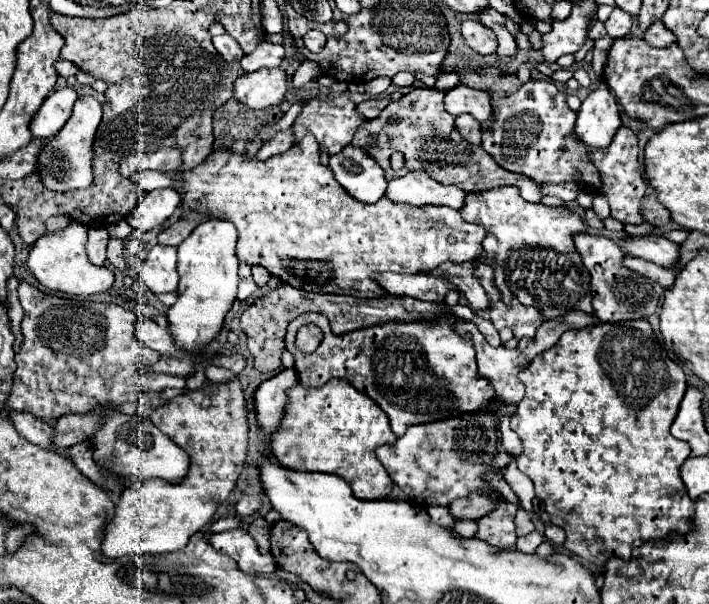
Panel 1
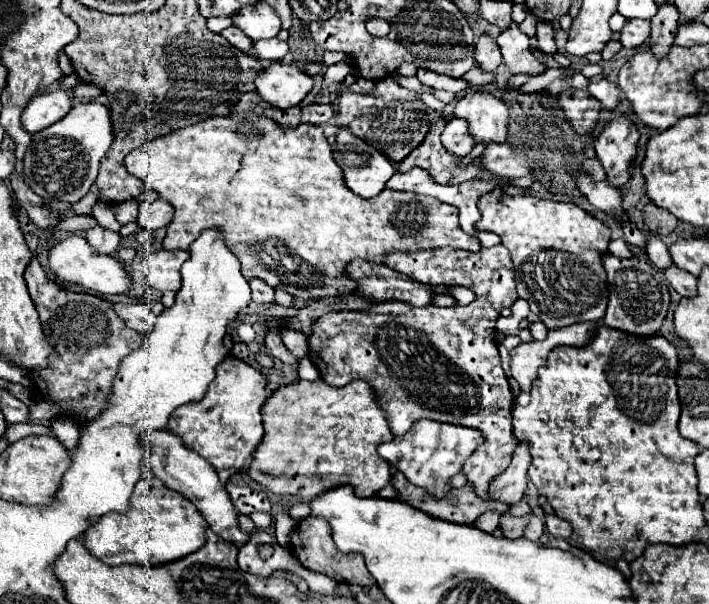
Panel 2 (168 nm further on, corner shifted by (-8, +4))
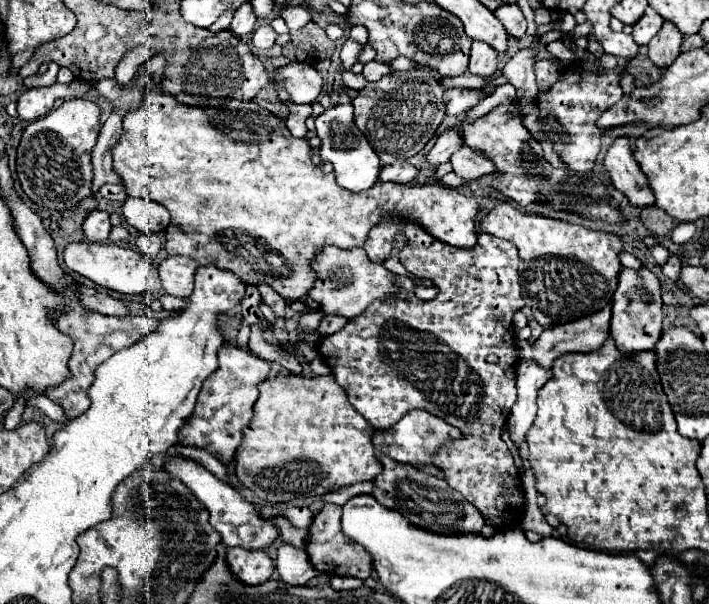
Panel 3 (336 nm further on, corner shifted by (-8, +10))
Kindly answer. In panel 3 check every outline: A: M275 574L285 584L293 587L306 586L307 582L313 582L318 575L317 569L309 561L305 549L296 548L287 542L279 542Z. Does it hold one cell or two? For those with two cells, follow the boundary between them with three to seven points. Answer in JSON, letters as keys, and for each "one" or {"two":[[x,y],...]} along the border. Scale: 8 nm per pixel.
{"A":"one"}

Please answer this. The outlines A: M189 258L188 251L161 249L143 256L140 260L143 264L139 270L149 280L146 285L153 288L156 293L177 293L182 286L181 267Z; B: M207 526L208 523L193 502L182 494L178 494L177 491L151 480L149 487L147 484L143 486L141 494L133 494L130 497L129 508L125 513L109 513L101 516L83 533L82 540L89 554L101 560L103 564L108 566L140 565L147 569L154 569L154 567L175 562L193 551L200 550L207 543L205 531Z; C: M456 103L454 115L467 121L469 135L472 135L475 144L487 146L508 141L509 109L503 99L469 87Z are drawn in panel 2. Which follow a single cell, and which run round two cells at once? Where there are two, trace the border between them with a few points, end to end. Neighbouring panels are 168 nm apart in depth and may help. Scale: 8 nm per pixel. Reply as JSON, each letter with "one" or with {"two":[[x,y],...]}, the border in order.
{"A":"one","B":"one","C":"one"}

